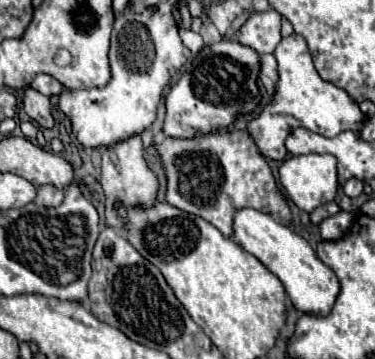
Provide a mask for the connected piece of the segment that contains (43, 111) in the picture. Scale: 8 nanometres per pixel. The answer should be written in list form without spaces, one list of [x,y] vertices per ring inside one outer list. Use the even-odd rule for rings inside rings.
[[[33,88],[25,90],[25,100],[23,100],[23,110],[27,112],[27,116],[39,126],[39,128],[47,128],[51,130],[55,120],[51,114],[51,102],[49,98],[45,98],[43,94],[39,94]]]

